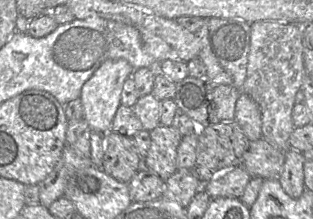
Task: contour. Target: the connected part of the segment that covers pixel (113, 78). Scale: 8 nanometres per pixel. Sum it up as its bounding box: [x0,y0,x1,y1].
[79,59,134,131]

